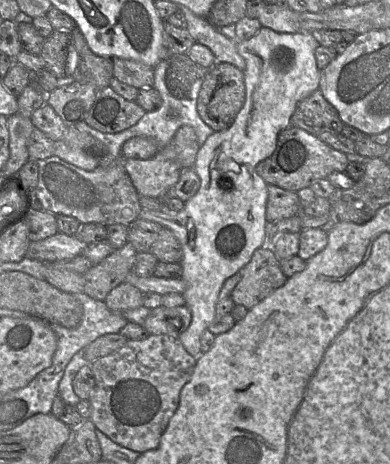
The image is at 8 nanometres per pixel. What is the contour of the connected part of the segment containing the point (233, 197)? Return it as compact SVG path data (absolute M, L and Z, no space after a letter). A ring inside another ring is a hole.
M261 26L250 39L236 42L237 51L246 62L243 71L245 102L229 128L212 133L200 146L193 166L200 179L198 191L184 203L180 211L169 210L164 204L161 210L142 208L138 217L170 229L182 246L183 257L179 263L183 268L181 278L186 283L182 296L191 312L191 323L178 339L186 351L196 359L201 355L201 335L216 317L215 308L223 283L248 264L255 250L261 248L266 241L268 184L257 174L256 166L276 149L278 134L290 126L290 118L298 102L319 89L320 70L314 54L319 43L311 32L278 33ZM222 178L231 181L230 188L222 188L219 185Z

